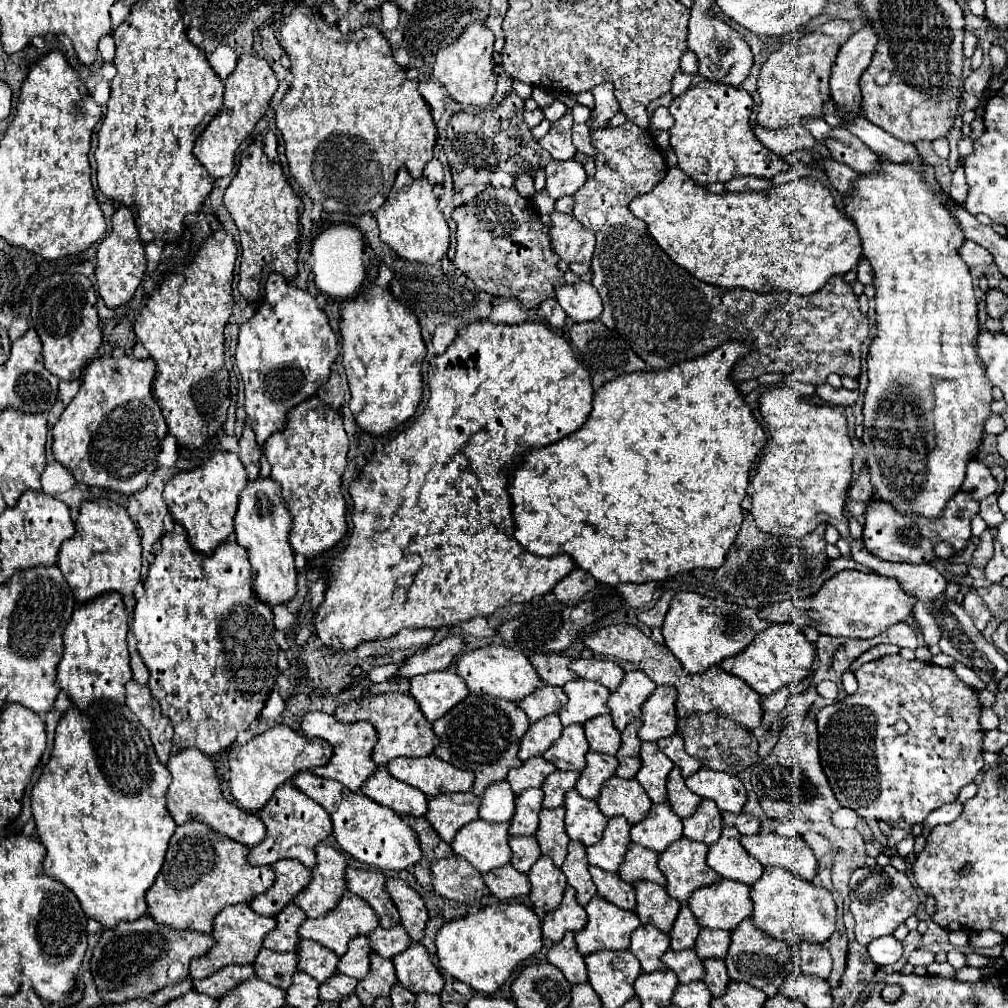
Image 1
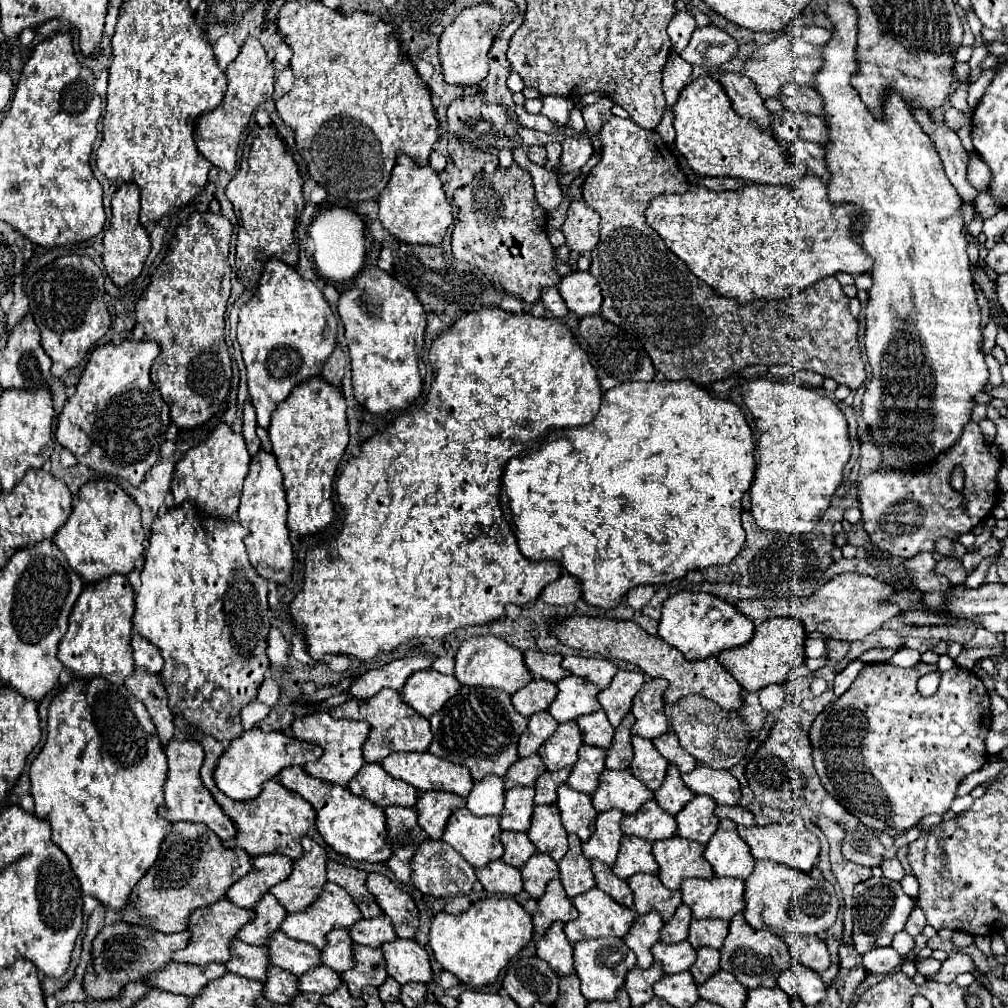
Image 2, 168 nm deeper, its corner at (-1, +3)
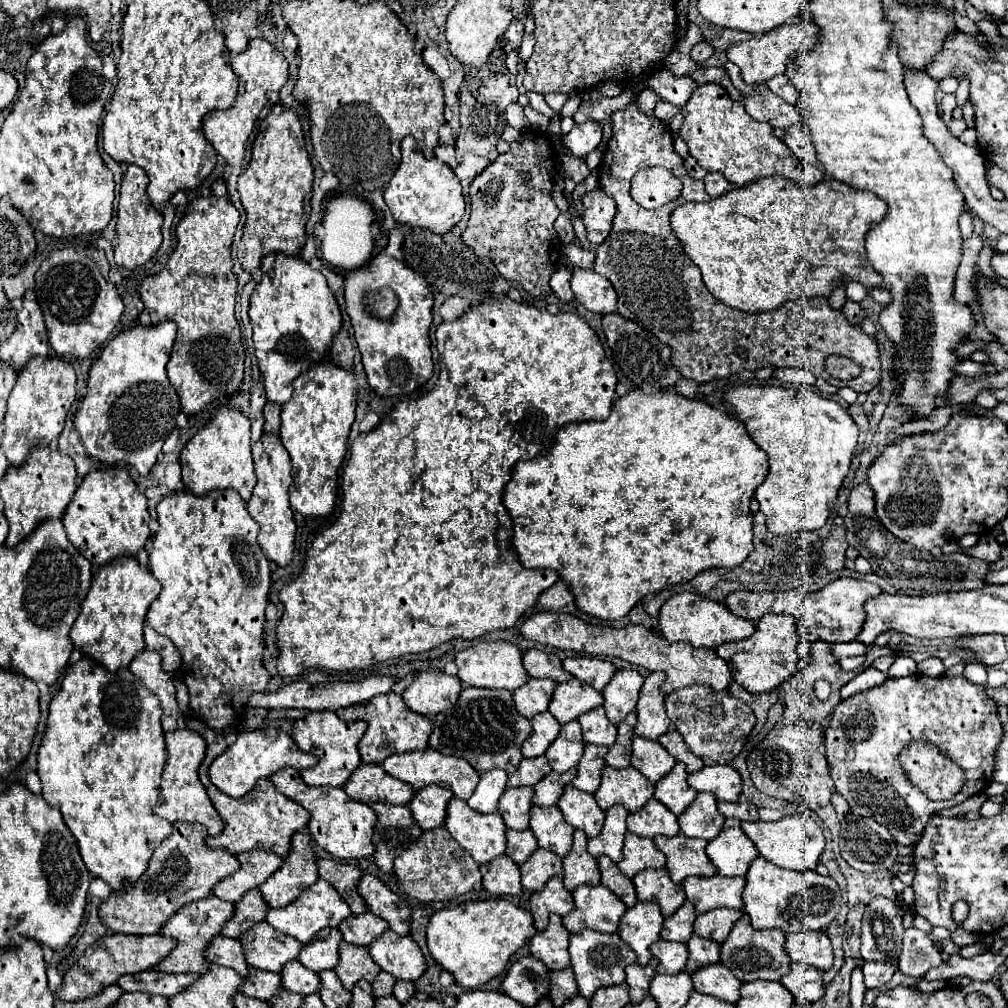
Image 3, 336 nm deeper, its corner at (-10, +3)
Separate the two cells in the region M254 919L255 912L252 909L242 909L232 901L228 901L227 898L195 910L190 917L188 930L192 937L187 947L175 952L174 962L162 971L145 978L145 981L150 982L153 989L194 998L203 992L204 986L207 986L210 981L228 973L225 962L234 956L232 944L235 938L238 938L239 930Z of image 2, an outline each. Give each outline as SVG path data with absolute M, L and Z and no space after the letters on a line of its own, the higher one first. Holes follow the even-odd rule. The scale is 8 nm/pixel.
M227 898L216 901L215 904L209 905L208 907L202 907L201 909L195 910L190 917L190 925L188 928L192 935L191 941L189 941L187 947L184 947L184 949L181 949L179 952L175 952L174 962L203 966L207 965L207 963L225 963L231 960L231 956L234 956L232 944L234 944L235 938L238 938L239 930L254 919L255 912L252 911L252 909L242 909L242 907L238 907L238 905L232 903L232 901L228 901Z
M171 962L162 971L145 978L145 981L150 982L153 989L194 998L203 992L204 986L210 981L223 977L225 973L228 970L223 962L212 962L203 966Z

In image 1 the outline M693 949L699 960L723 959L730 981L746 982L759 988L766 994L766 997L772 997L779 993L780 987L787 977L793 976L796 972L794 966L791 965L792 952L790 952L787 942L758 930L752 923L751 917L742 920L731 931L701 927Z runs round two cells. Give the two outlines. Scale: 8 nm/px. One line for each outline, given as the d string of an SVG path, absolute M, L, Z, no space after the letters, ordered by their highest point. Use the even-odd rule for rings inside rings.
M751 917L745 918L734 930L731 930L731 942L723 962L730 981L746 982L759 988L766 997L779 993L787 977L793 976L796 972L794 966L791 965L792 952L787 942L758 930L752 923Z
M701 927L693 949L699 960L724 959L731 942L731 931Z

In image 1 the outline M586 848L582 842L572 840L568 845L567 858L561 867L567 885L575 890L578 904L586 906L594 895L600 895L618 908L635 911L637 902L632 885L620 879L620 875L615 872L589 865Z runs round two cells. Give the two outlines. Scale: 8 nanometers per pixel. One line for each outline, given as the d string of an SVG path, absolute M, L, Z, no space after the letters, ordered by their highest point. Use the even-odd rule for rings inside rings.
M572 840L568 845L567 858L561 867L562 873L566 876L567 885L575 890L575 898L580 906L586 906L591 898L597 895L597 889L589 871L586 848L582 842Z
M589 865L591 878L597 889L597 895L624 910L635 911L637 906L635 890L632 885L620 879L615 872L601 870Z

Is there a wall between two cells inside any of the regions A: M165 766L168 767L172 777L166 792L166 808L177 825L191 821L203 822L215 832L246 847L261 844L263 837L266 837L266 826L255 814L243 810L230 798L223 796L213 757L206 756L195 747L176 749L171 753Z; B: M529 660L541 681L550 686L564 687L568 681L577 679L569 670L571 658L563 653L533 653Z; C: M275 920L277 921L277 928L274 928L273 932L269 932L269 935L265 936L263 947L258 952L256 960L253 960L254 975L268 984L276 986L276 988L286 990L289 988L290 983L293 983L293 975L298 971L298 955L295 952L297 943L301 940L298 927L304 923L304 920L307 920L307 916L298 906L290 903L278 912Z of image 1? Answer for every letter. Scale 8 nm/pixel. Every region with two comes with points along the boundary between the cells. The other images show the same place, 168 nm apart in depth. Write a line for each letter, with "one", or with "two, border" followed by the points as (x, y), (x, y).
A: one
B: one
C: two, border (263, 947), (265, 946), (275, 951), (294, 951)

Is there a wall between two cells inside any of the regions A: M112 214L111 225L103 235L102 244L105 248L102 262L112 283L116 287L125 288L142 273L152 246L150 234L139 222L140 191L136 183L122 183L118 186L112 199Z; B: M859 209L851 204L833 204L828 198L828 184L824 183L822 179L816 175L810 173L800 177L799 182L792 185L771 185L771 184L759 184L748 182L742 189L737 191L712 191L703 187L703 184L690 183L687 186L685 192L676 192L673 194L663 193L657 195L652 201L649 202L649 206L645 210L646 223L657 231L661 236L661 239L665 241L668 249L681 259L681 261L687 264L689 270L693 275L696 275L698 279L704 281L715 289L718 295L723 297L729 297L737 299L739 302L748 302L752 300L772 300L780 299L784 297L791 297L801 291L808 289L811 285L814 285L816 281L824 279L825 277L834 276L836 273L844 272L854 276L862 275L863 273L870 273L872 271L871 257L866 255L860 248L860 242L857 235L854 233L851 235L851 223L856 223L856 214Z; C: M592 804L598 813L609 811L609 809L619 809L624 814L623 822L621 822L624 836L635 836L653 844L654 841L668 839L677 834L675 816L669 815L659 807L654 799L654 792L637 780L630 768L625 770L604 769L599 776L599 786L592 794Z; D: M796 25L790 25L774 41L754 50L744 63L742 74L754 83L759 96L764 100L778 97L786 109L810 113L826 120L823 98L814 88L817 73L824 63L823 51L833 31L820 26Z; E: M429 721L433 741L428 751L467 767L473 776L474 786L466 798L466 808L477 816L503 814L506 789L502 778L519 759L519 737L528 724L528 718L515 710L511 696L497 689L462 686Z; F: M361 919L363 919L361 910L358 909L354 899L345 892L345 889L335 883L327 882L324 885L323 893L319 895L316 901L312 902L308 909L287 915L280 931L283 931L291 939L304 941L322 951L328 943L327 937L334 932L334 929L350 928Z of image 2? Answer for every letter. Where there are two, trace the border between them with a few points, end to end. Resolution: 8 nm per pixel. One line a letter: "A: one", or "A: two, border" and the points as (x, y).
A: one
B: one
C: two, border (653, 799), (647, 800), (633, 814), (624, 815)
D: two, border (814, 87), (790, 82), (781, 90), (780, 97)
E: two, border (502, 777), (491, 774), (474, 782)
F: one

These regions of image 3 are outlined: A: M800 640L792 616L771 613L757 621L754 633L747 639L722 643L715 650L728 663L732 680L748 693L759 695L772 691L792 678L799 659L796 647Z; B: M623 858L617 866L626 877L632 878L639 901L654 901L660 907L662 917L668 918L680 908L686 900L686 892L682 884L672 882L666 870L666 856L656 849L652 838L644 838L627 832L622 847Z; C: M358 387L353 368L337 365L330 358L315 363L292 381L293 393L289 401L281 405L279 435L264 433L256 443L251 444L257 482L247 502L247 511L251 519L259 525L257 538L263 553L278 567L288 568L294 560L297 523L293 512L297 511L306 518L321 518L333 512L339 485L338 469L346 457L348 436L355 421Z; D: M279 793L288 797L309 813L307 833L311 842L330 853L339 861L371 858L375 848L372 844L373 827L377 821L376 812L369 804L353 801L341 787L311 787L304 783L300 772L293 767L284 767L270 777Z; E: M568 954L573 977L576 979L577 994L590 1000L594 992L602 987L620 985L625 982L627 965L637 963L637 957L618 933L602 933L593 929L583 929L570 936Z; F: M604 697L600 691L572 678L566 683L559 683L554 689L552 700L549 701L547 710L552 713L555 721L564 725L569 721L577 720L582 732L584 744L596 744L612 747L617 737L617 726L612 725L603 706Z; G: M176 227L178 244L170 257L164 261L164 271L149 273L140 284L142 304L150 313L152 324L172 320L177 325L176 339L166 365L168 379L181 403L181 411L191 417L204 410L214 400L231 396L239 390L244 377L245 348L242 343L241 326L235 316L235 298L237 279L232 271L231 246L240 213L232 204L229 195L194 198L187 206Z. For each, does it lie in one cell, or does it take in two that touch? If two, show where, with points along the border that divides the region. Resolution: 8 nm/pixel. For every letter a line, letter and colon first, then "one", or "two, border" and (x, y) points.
A: one
B: two, border (664, 867), (645, 868), (639, 870), (631, 877)
C: two, border (279, 435), (291, 462), (294, 484), (288, 490), (288, 501), (293, 511)
D: one
E: one
F: two, border (602, 706), (591, 708), (576, 719)
G: one

